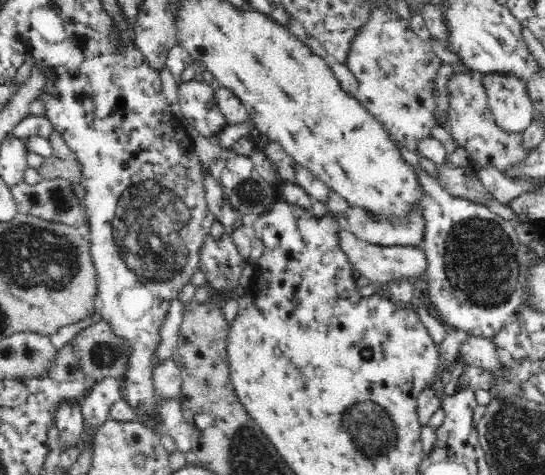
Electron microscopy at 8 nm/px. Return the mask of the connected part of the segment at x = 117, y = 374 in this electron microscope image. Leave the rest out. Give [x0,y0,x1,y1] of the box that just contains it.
[74,318,133,381]

